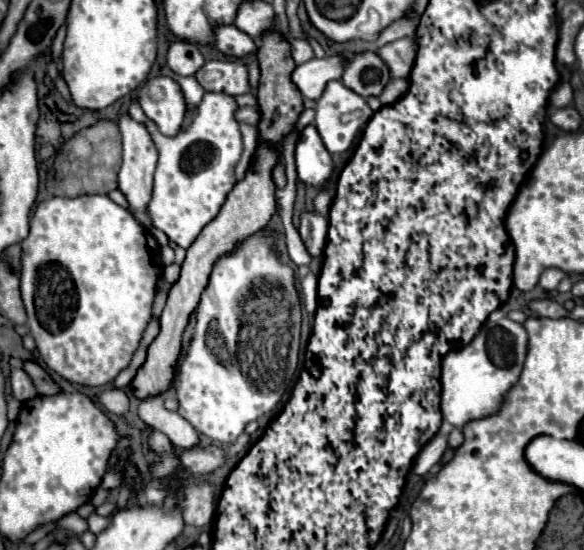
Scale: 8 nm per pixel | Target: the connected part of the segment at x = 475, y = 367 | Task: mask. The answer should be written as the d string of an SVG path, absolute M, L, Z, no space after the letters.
M507 316L499 320L487 320L479 334L463 348L449 352L441 362L441 412L443 418L455 426L463 428L465 424L497 414L505 394L519 380L527 354L527 332L523 324L509 320Z

